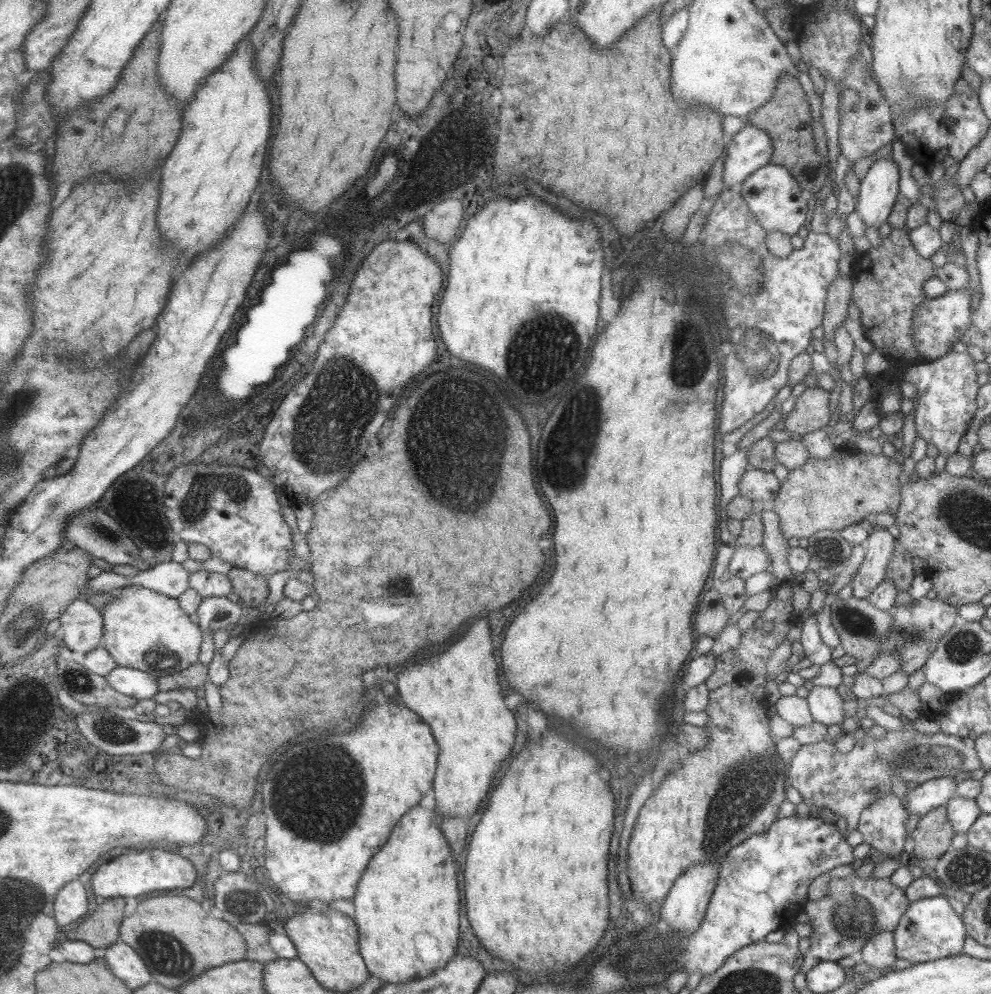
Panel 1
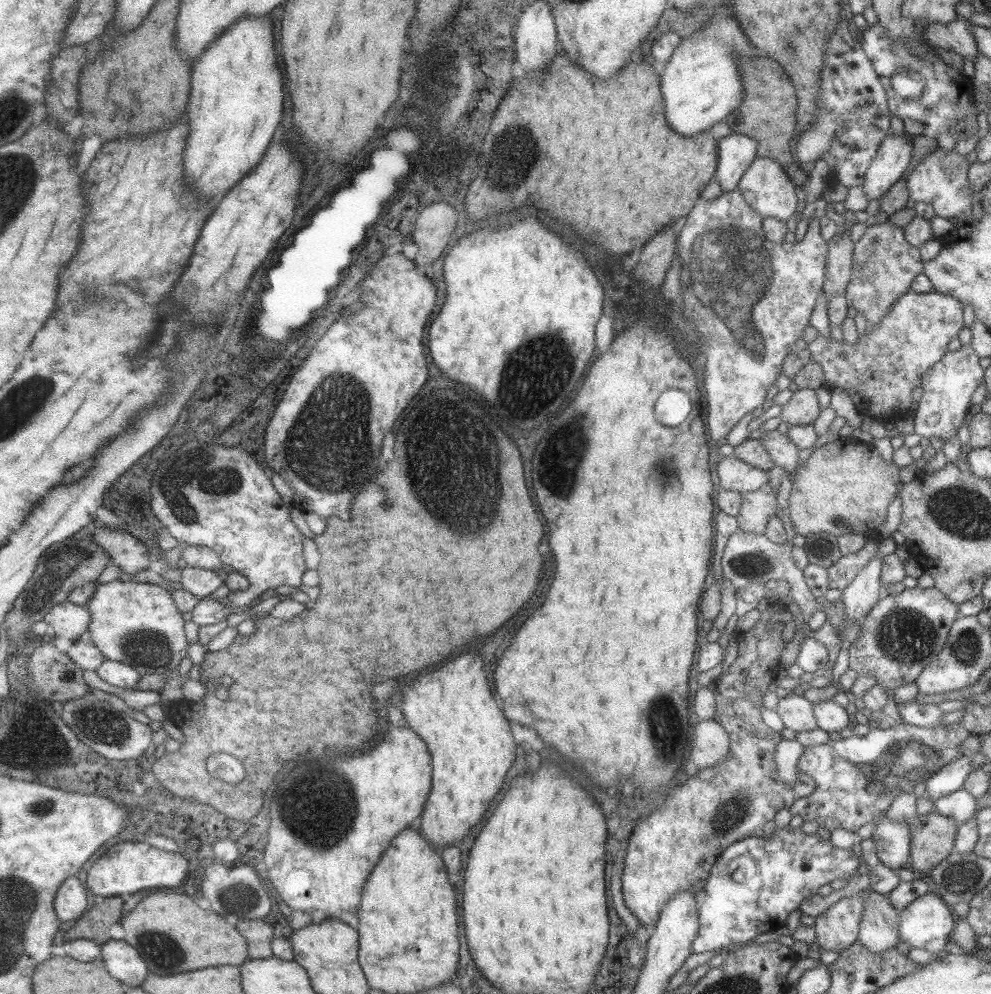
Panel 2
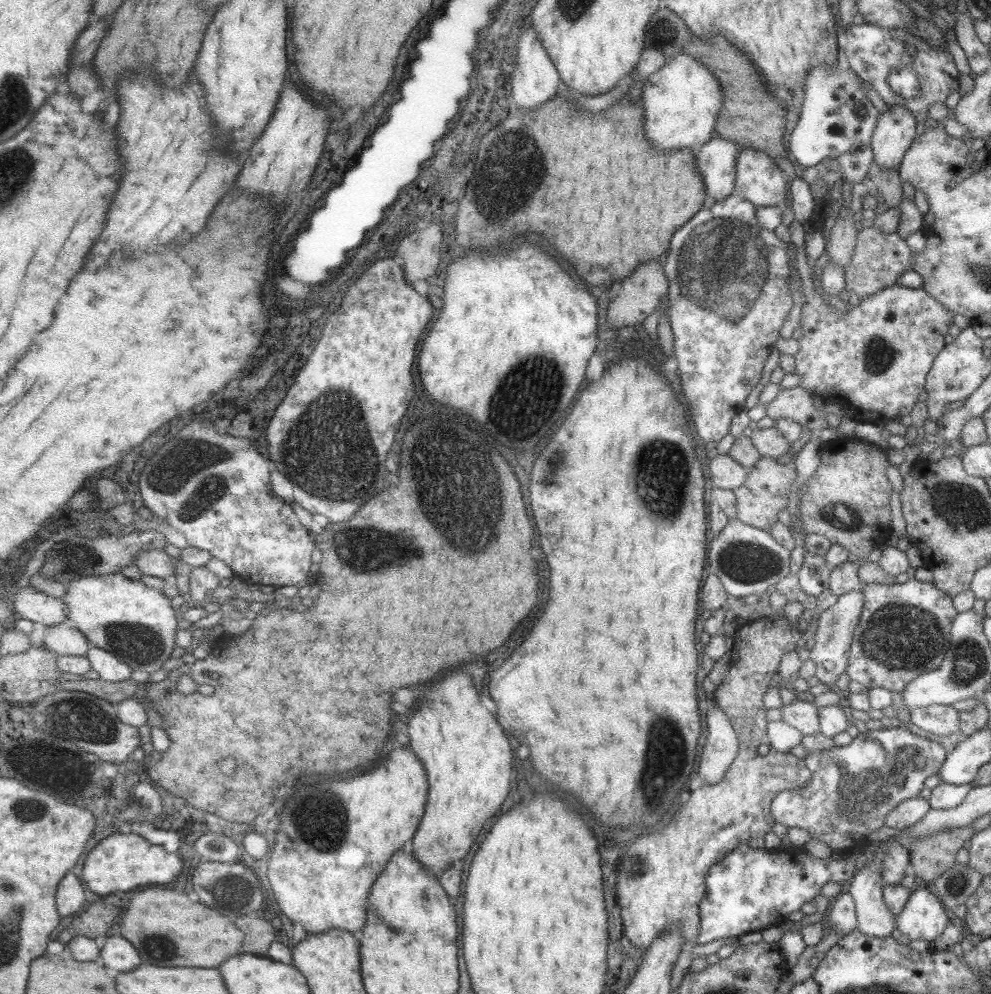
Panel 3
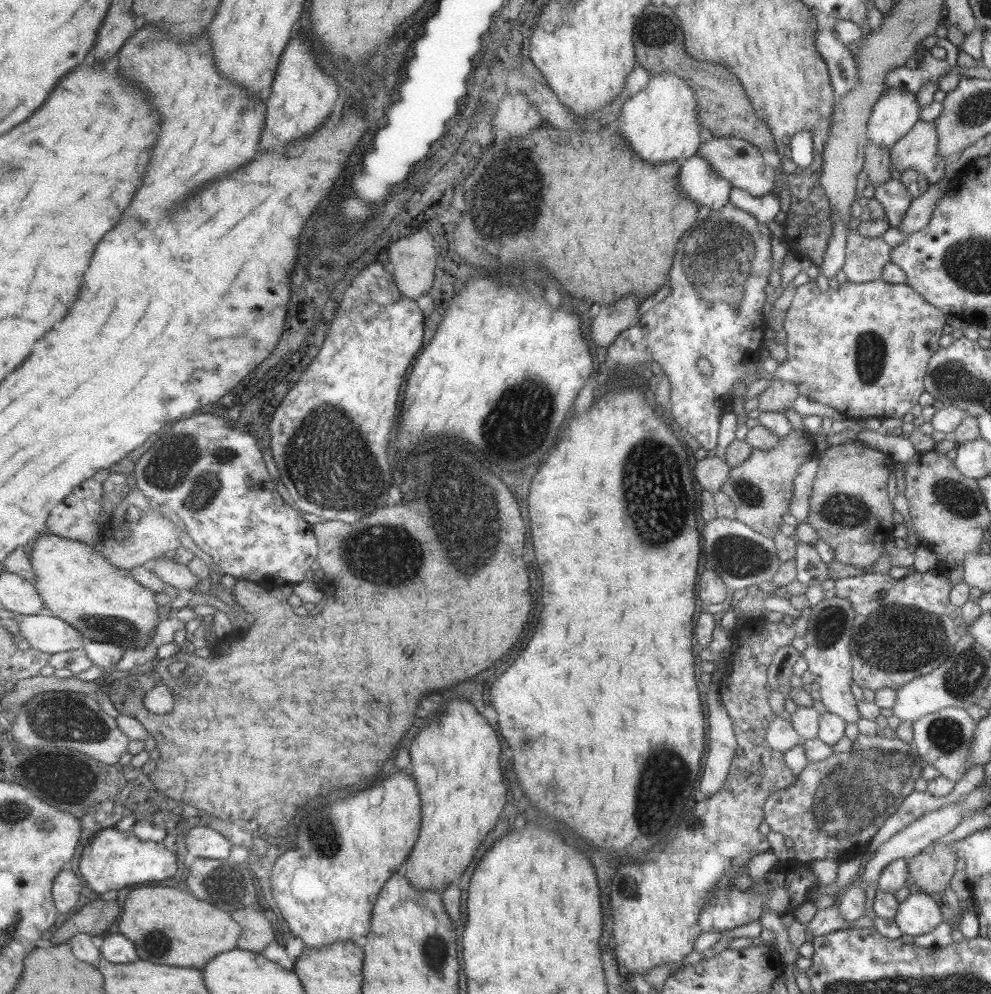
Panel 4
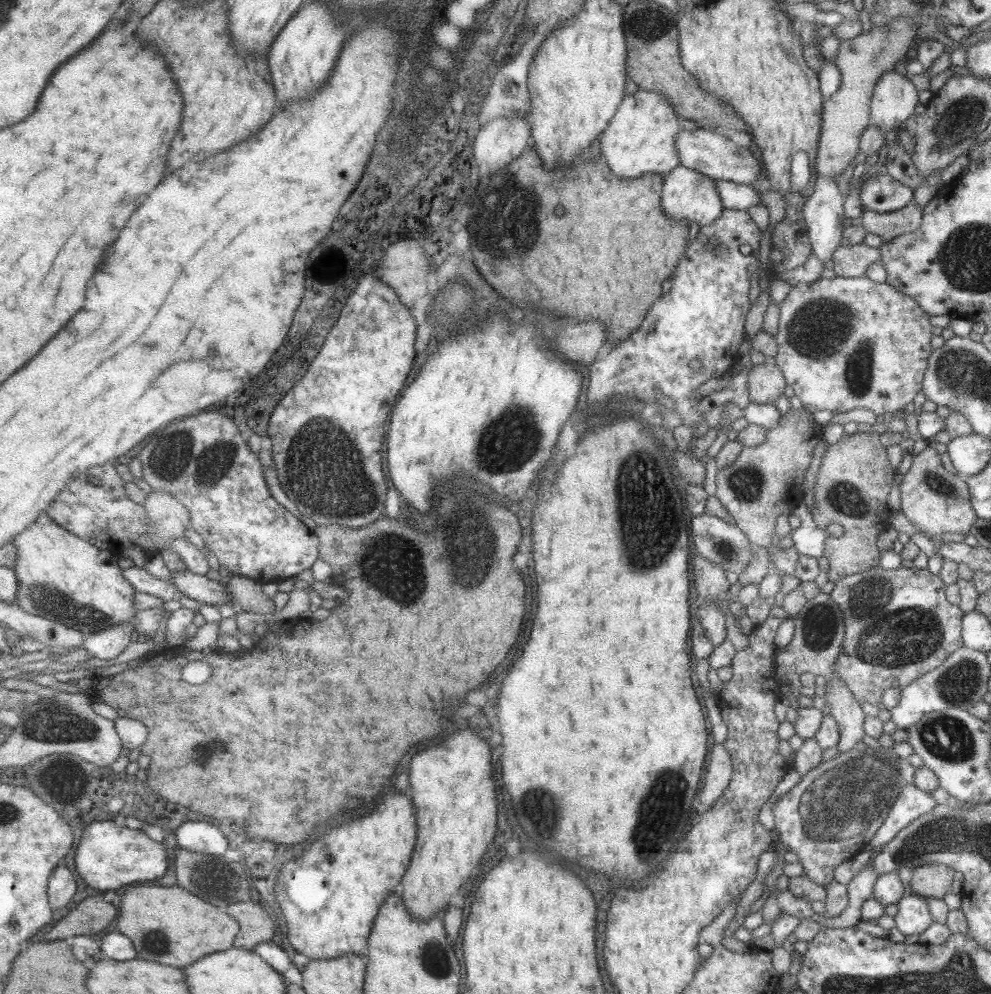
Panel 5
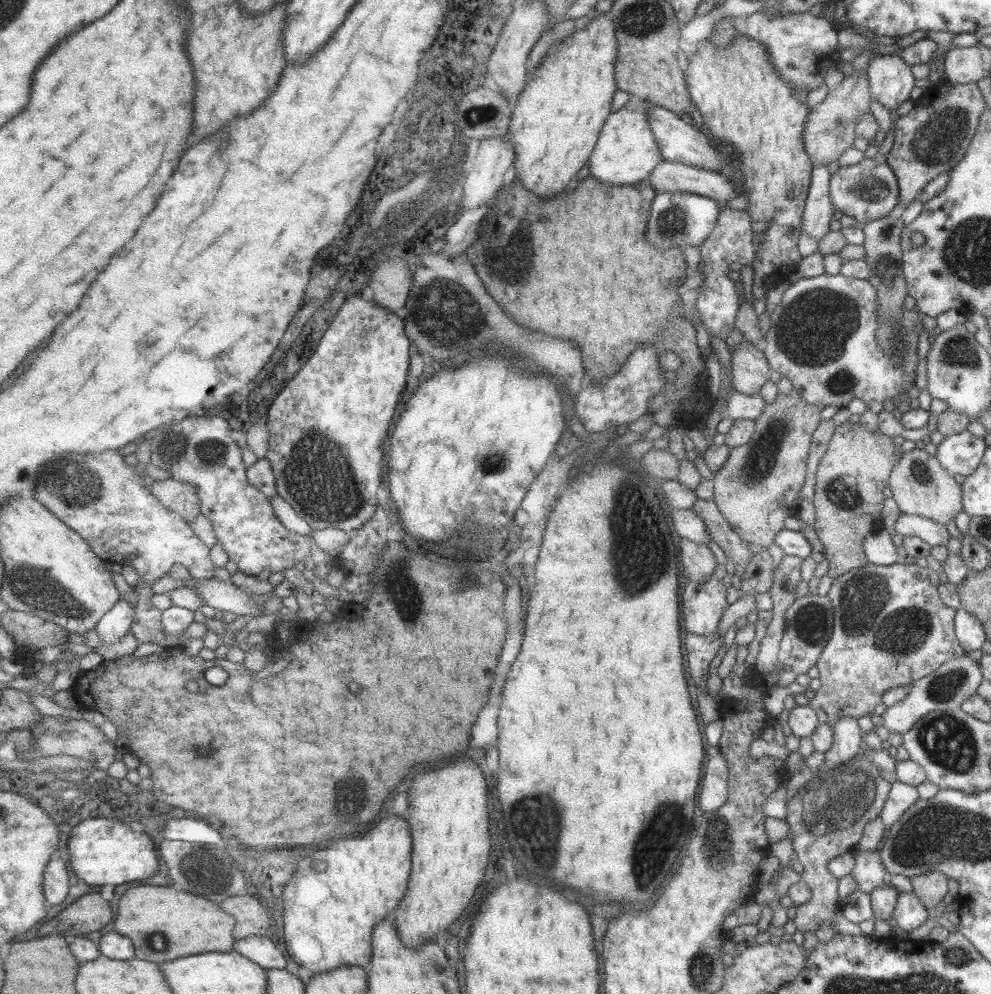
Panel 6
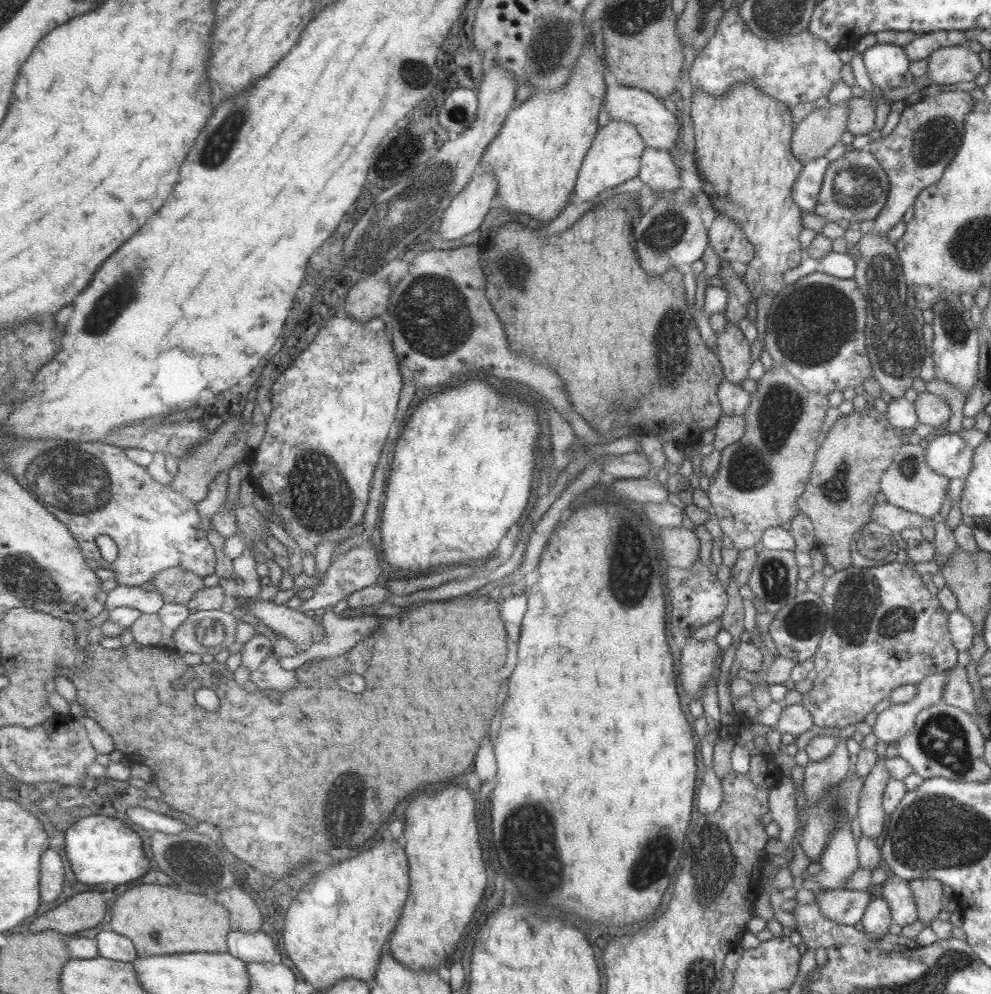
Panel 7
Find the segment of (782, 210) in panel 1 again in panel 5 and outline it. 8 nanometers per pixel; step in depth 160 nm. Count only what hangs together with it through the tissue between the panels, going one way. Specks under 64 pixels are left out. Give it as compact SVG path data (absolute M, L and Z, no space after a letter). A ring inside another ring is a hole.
M698 128L693 131L679 129L674 138L674 147L679 165L700 172L711 179L749 185L762 170L759 158L756 154L751 155L749 147L739 146L724 135L719 136L704 129Z

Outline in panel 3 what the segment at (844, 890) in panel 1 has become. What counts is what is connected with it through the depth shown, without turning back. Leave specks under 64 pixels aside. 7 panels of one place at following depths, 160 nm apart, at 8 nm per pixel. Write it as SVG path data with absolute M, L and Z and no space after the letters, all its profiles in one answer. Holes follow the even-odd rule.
M839 893L833 898L827 910L825 920L837 936L851 934L858 926L852 897L849 893Z

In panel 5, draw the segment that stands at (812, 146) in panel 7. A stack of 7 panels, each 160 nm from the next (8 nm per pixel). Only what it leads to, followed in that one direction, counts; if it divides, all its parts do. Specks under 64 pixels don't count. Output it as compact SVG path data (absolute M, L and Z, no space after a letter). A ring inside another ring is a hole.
M897 17L885 27L872 27L870 31L856 37L841 40L834 58L841 84L831 97L822 102L820 133L817 139L816 157L813 162L817 176L830 178L834 182L843 169L853 164L853 157L859 152L859 137L870 122L870 98L875 82L883 72L889 72L905 52L915 37L917 23L907 17Z

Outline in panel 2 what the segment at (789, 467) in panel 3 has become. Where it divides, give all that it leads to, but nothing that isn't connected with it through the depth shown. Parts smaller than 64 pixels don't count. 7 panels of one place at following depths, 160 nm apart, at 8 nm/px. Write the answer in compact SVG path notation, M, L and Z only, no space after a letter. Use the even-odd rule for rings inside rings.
M770 482L763 484L759 490L741 493L742 501L736 516L738 528L763 535L767 521L776 509L775 495Z

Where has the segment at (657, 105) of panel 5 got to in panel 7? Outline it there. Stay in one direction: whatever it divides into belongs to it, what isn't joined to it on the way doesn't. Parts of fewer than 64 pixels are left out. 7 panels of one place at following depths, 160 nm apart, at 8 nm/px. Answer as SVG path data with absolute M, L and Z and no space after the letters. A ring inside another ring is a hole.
M609 120L605 126L599 127L582 158L573 187L574 200L579 202L592 200L602 191L615 188L621 182L633 178L637 174L639 157L644 148L644 142L633 124Z

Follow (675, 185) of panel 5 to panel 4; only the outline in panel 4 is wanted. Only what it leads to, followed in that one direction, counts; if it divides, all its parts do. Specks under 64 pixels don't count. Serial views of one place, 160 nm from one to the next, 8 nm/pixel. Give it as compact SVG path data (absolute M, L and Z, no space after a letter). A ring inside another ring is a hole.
M698 154L680 161L676 188L697 206L719 210L728 203L731 187Z

